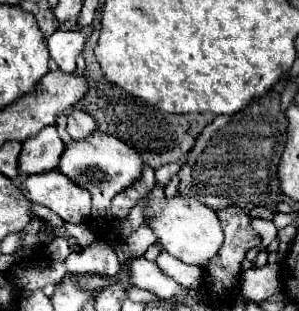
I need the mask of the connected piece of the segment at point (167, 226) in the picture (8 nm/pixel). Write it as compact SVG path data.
M156 182L156 186L146 194L146 208L144 208L144 220L156 234L158 242L162 248L172 254L174 258L186 262L186 264L196 264L204 266L210 258L214 258L224 242L222 226L218 222L218 216L214 210L208 206L200 204L194 198L188 198L184 194L174 194L172 198L166 198L164 186Z

